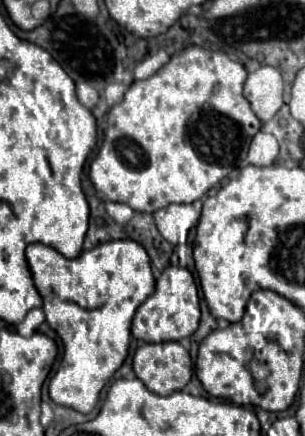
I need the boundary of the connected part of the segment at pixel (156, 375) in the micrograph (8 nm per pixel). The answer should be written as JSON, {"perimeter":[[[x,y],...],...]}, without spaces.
{"perimeter":[[[179,341],[145,343],[133,357],[133,371],[149,391],[169,395],[189,383],[193,361]]]}

